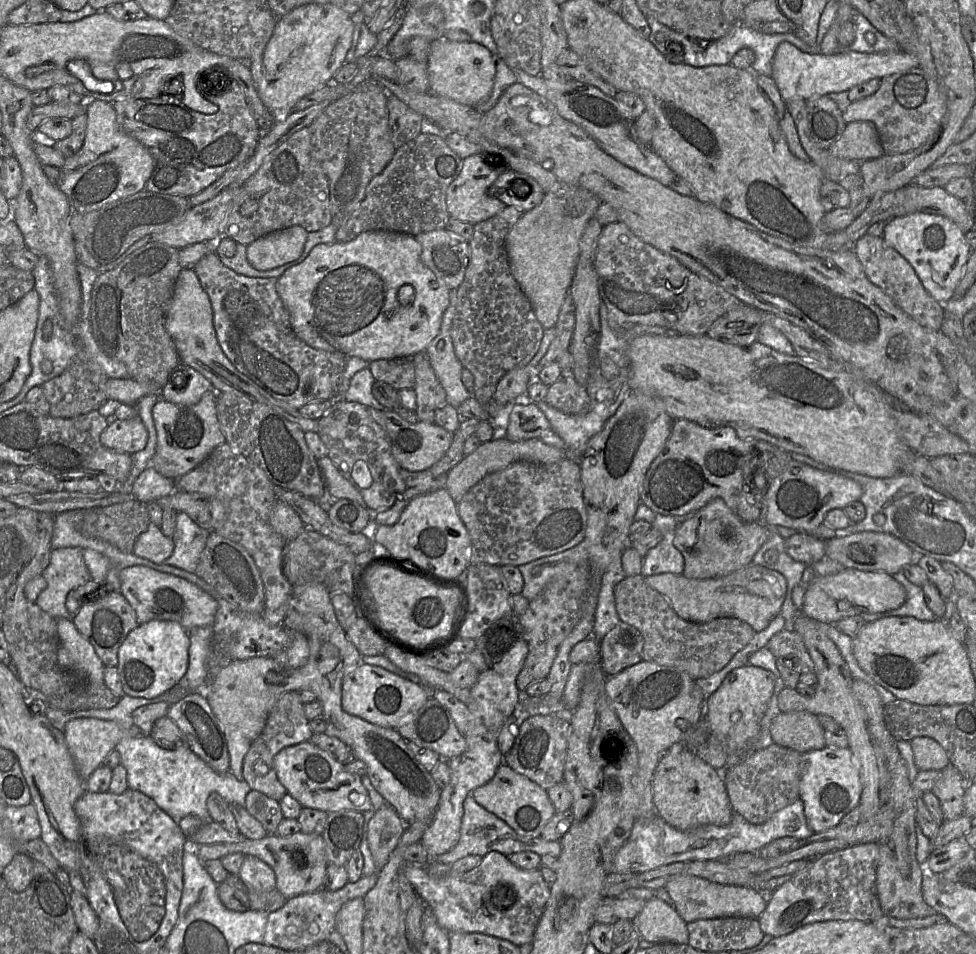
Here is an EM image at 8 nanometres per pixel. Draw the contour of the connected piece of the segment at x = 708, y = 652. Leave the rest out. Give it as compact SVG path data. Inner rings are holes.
M641 574L620 581L614 597L620 621L632 625L643 636L642 660L679 669L694 680L720 671L756 634L748 623L735 617L718 617L706 622L682 619L663 595L647 585Z

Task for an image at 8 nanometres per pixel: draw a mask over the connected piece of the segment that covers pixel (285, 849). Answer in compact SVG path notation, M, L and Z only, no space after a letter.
M301 830L292 835L281 837L277 834L268 834L262 839L244 839L235 843L215 843L239 846L239 853L254 856L266 864L274 871L276 880L276 890L280 892L287 900L302 894L313 893L323 888L327 859L324 849L323 837L320 834L305 833Z

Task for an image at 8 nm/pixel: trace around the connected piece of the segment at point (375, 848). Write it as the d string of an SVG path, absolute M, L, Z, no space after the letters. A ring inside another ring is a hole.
M390 805L377 809L368 822L368 846L377 870L388 862L405 829L405 823Z

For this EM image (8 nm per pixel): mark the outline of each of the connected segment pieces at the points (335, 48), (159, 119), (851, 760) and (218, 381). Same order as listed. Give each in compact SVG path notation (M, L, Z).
M308 4L278 17L275 30L264 50L263 77L259 84L259 96L273 113L294 111L295 104L304 96L331 84L335 73L343 66L351 47L354 23L351 16L333 4Z
M222 70L205 71L199 77L199 82L201 94L218 107L215 113L207 114L185 106L181 101L182 93L164 92L156 98L122 99L113 103L117 121L122 129L147 147L153 156L155 165L145 185L146 191L184 197L196 195L215 182L225 171L242 166L258 144L260 128L240 85L226 79Z
M826 745L819 750L804 753L806 771L800 779L799 796L804 803L808 826L814 833L834 827L860 802L862 785L857 762L850 748Z
M182 268L175 282L173 295L165 313L165 329L170 335L182 364L192 367L206 377L216 392L238 391L274 408L304 431L318 431L318 420L303 416L287 403L270 394L240 373L222 351L214 329L213 310L194 269Z

